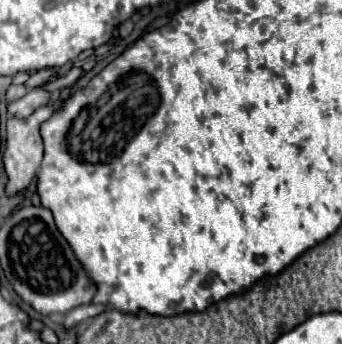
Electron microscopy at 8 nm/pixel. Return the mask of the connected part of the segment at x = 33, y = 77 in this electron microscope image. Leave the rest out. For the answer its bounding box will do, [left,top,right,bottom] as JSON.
[26,70,54,90]

